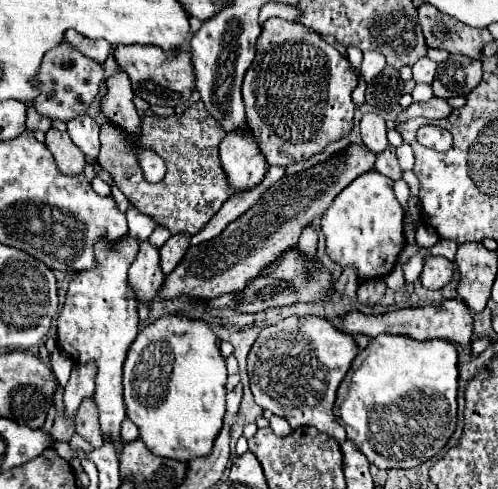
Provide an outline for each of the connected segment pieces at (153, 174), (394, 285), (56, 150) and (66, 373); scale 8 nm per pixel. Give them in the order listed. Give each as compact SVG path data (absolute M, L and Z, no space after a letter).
M144 151L138 161L140 161L140 167L144 171L144 177L150 183L156 183L156 181L160 181L166 175L166 165L164 165L164 161L156 153Z
M396 265L396 267L392 269L392 273L388 273L386 285L388 285L390 289L394 289L394 291L404 289L404 273L402 273L402 265Z
M52 127L46 133L46 147L52 151L56 165L64 175L84 173L86 157L84 153L80 153L80 149L76 149L76 145L72 145L72 139L66 133Z
M56 347L54 353L50 355L50 361L52 361L52 371L56 373L58 383L64 387L64 385L68 383L68 379L70 379L70 371L72 371L72 367L74 367L74 361L72 361L68 355L64 355L58 347Z

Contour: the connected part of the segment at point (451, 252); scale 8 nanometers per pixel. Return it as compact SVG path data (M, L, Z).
M440 239L436 245L432 245L430 249L428 249L428 255L442 255L442 257L446 257L446 259L454 259L454 255L456 255L456 249L458 249L458 245L454 243L454 241L444 241L444 239Z

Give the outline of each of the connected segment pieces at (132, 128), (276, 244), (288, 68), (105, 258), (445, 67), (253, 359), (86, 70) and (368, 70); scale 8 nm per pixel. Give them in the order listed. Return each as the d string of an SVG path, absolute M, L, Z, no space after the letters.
M116 71L114 77L106 79L108 93L102 99L102 113L106 119L112 119L116 125L124 127L126 133L136 135L140 131L140 115L132 105L132 87L124 71Z
M352 143L324 163L318 163L296 175L284 175L262 193L256 205L252 205L244 215L232 221L220 233L220 237L190 247L180 265L166 277L162 295L176 297L178 293L186 293L192 299L214 299L224 293L244 289L248 283L258 279L268 269L268 265L290 251L304 227L308 227L314 217L322 215L330 207L334 197L358 175L372 171L374 163L376 153L372 153L362 143Z
M268 19L262 27L262 35L258 37L254 63L244 75L242 83L246 119L268 165L292 165L304 161L322 151L328 143L350 133L352 115L356 109L352 91L356 89L356 85L358 77L350 69L348 59L342 57L322 37L318 37L318 33L312 33L302 25L286 19Z
M124 235L124 241L120 241L120 249L116 249L116 241L98 241L96 269L80 271L70 281L62 313L58 315L58 347L76 363L86 365L92 361L98 367L94 401L98 405L100 429L104 441L110 441L114 445L118 457L124 447L120 427L126 419L126 403L122 397L122 365L124 353L138 333L138 301L136 297L132 297L132 293L128 293L126 287L126 273L136 253L138 243L128 235Z
M450 55L444 63L438 65L432 89L434 95L442 99L466 97L480 81L482 81L480 61L472 61L460 55Z
M288 317L260 331L248 355L248 377L254 401L284 417L292 429L314 425L338 443L346 441L344 427L334 417L336 391L358 355L354 337L340 333L324 317Z
M66 41L58 43L58 47L50 49L40 65L38 75L32 79L32 85L38 89L38 97L32 101L32 107L50 121L68 123L72 117L84 115L94 97L104 83L104 69L96 61L84 57L78 49L68 45Z
M364 53L364 61L362 61L362 67L360 67L360 75L364 77L366 83L370 83L382 69L384 69L386 61L380 53Z

